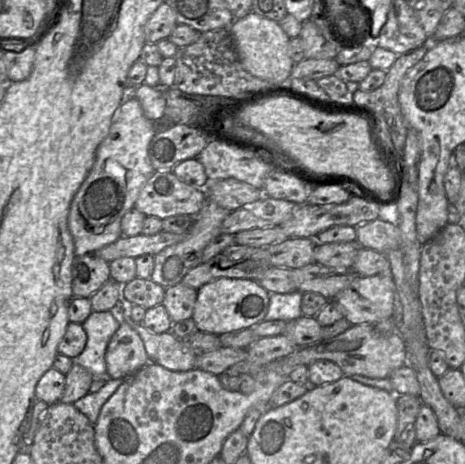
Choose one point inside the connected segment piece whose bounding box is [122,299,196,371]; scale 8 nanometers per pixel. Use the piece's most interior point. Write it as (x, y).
(165, 349)

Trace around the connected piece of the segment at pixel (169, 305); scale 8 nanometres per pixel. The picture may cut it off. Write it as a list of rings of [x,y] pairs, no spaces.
[[[182,282],[165,288],[163,305],[166,308],[172,323],[192,317],[197,290],[184,285]]]

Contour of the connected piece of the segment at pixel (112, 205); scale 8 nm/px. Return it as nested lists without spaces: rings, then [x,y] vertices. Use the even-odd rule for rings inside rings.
[[[127,96],[116,111],[109,134],[96,150],[93,167],[76,192],[70,205],[68,227],[74,240],[76,256],[94,253],[123,236],[121,229],[122,218],[126,212],[134,207],[142,187],[155,173],[149,157],[149,145],[156,133],[156,123],[144,115],[138,99],[133,96]]]

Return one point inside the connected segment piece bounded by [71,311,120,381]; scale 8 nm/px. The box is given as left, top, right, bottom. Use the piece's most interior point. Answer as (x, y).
(99, 326)

